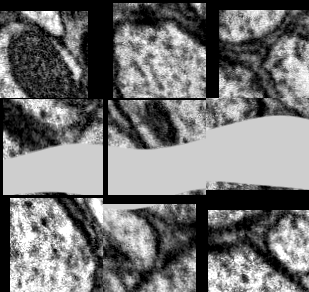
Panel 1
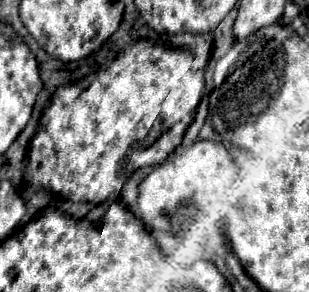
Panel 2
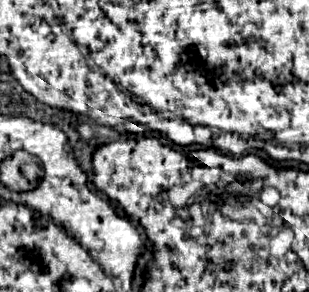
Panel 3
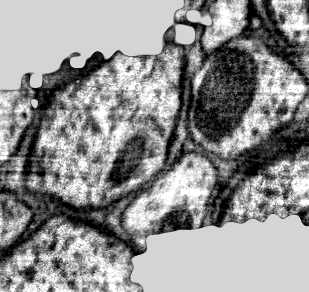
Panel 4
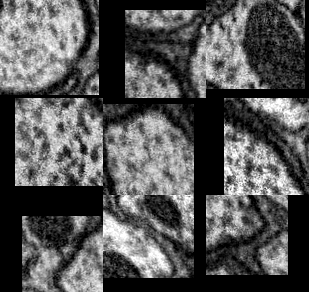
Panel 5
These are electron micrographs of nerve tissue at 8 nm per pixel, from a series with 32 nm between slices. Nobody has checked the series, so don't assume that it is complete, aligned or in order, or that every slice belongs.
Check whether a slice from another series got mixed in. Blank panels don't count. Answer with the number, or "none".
3

